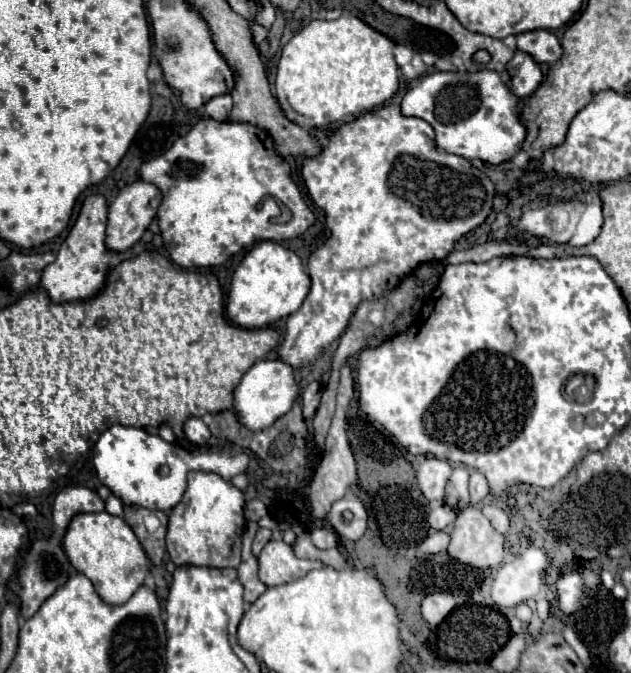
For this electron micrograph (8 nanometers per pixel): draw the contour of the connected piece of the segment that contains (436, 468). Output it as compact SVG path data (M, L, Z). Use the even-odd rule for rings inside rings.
M428 456L426 460L422 460L418 464L416 480L418 480L418 486L420 486L422 494L428 500L440 500L450 474L452 474L452 466L450 466L448 460Z

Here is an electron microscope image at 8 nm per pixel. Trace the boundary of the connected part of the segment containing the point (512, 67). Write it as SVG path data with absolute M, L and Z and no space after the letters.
M520 50L508 62L508 72L510 72L510 82L512 82L512 92L518 98L530 96L542 82L540 66L526 52L520 52Z

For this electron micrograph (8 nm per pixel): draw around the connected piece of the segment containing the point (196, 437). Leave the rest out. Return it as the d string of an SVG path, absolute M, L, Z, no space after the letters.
M190 418L186 424L184 424L184 434L190 442L194 444L206 444L210 440L210 430L208 426L200 420L200 418Z

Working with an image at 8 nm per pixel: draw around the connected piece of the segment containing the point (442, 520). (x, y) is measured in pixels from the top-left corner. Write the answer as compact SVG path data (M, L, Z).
M436 506L430 510L428 514L428 524L434 528L434 530L448 530L456 520L456 512L450 508L450 506Z

